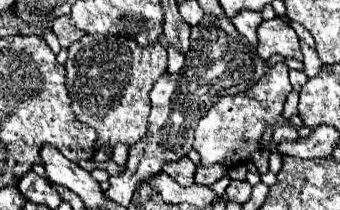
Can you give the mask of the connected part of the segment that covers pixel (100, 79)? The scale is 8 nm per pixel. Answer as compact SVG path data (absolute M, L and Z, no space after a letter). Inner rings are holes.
M84 34L68 48L66 62L66 90L72 100L76 118L98 132L94 150L114 146L118 142L134 146L148 130L150 90L154 82L166 72L168 52L160 42L138 46L126 36Z

